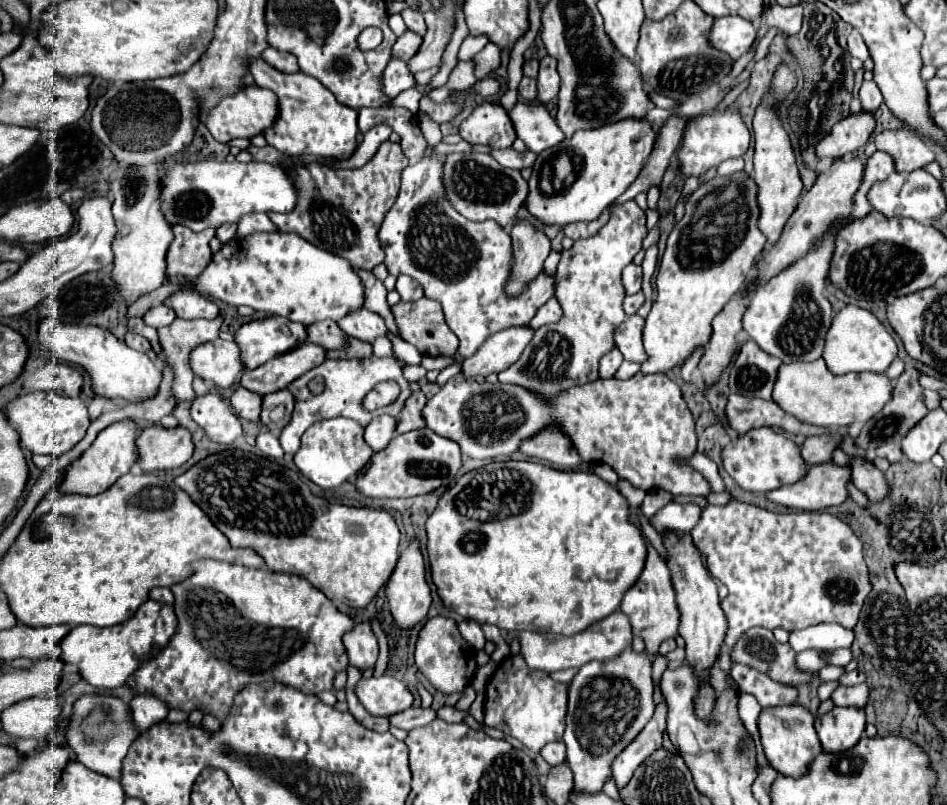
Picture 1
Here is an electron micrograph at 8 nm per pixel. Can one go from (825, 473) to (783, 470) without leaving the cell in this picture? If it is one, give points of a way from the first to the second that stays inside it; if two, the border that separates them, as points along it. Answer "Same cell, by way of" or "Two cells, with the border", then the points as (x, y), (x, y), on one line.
Two cells, with the border (760, 495), (776, 490), (781, 486), (797, 482), (806, 474), (808, 467)

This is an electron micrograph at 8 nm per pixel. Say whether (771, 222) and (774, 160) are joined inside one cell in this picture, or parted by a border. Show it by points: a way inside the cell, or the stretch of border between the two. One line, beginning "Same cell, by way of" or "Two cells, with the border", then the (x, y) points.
Same cell, by way of (770, 222), (774, 185)

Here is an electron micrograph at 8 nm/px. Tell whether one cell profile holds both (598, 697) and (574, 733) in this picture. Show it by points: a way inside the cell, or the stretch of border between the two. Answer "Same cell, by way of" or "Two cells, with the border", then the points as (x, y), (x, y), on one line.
Same cell, by way of (584, 713)

